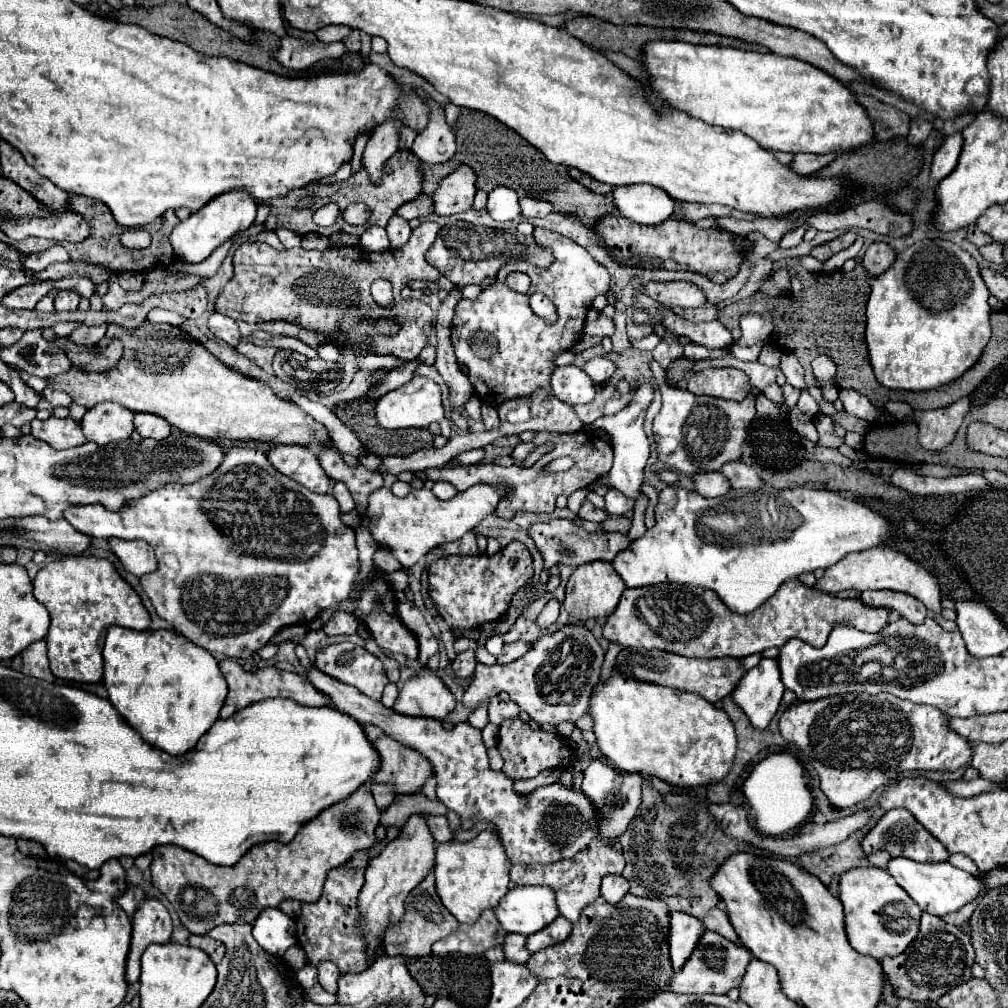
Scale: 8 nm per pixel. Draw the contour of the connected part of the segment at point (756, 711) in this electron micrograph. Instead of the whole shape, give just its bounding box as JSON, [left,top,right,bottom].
[732,659,784,729]

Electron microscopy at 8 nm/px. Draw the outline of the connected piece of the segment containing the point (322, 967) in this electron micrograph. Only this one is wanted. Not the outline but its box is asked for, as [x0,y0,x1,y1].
[318,961,340,993]

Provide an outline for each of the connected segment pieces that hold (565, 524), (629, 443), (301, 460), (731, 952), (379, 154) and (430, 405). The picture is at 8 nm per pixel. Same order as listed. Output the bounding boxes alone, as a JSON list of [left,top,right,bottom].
[[530,519,630,581],[584,385,654,501],[268,445,330,493],[668,929,752,995],[362,117,402,183],[376,377,451,438]]

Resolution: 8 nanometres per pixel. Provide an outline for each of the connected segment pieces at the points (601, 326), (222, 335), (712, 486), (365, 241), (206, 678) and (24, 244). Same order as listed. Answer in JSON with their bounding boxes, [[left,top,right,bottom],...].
[[584,309,616,337],[208,313,242,347],[694,471,730,497],[360,227,388,251],[104,625,228,755],[12,237,54,255]]

